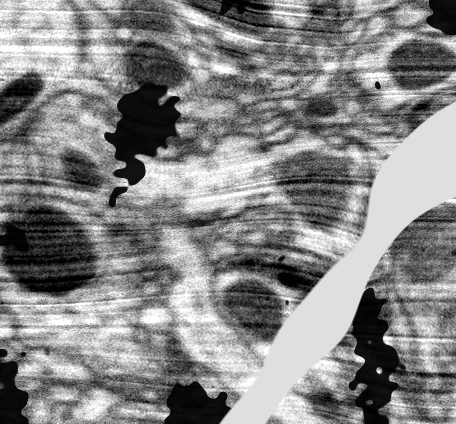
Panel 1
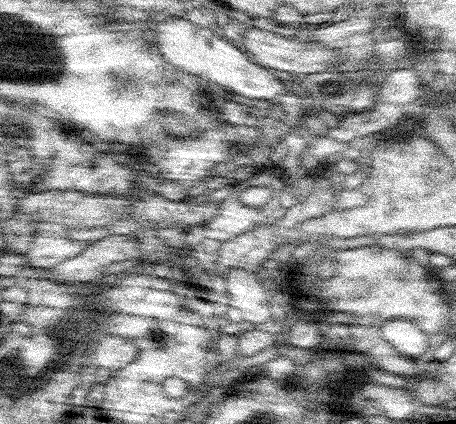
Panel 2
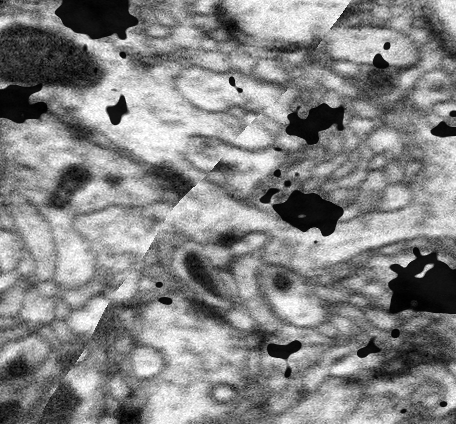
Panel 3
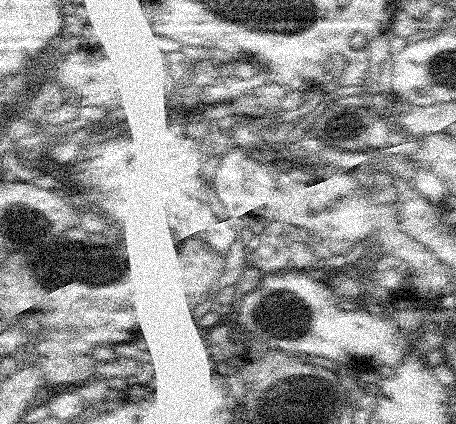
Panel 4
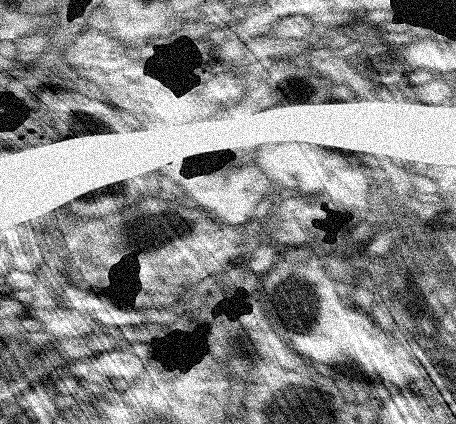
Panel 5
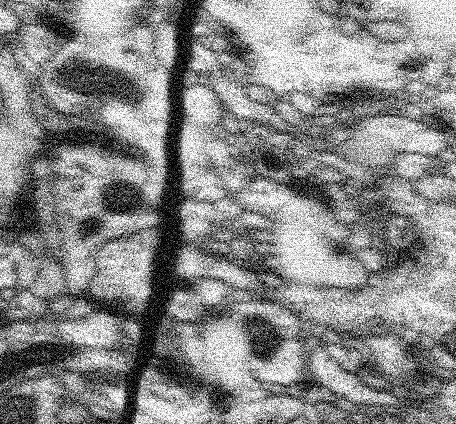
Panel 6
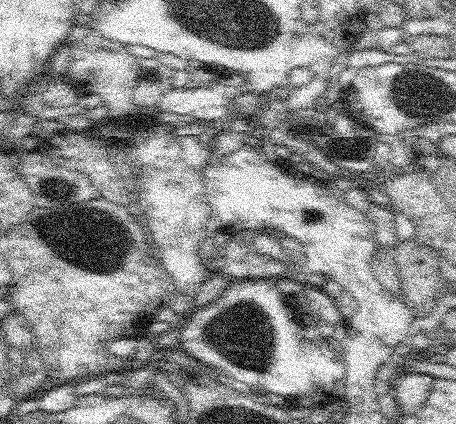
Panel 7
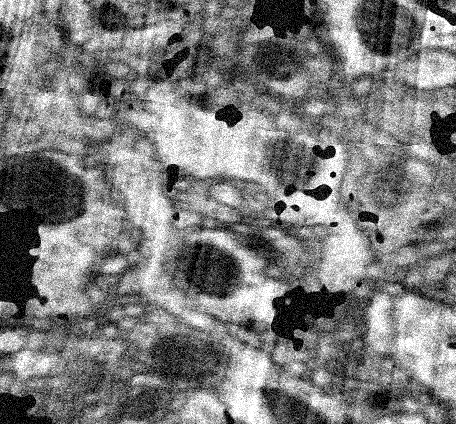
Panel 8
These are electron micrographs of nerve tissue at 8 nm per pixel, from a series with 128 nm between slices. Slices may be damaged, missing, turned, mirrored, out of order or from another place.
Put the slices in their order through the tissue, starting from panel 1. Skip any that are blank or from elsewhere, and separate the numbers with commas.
1, 8, 7, 4, 5, 6, 3, 2

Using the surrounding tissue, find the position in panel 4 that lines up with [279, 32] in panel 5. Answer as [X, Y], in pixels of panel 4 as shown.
[252, 93]

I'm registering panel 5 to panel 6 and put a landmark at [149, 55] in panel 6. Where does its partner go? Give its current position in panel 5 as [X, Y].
[101, 25]

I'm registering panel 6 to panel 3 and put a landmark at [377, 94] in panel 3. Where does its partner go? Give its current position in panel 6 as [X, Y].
[365, 169]

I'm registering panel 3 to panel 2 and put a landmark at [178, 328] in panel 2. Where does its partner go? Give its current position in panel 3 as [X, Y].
[218, 337]

